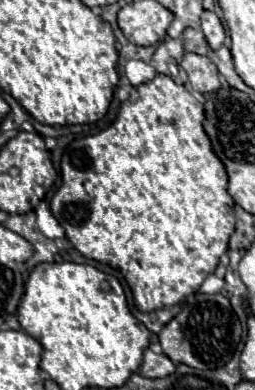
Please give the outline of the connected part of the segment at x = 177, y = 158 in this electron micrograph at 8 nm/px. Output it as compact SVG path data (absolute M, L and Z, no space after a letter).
M157 74L151 82L145 82L137 88L133 88L133 94L129 100L125 100L121 104L119 110L119 118L115 124L111 124L107 130L95 134L95 136L87 136L87 138L79 138L75 142L71 142L63 154L61 160L61 188L57 190L57 194L51 200L51 212L53 216L59 220L59 224L65 228L69 242L85 256L103 264L109 264L111 268L117 268L127 284L133 290L135 296L135 304L141 312L153 312L165 306L173 306L179 304L181 300L185 300L191 292L199 290L199 286L203 284L203 280L215 272L221 254L227 252L229 248L229 238L235 232L235 214L233 214L233 198L227 192L229 180L227 180L227 170L223 166L223 162L217 158L217 154L213 152L211 140L203 128L205 122L205 108L203 104L183 86L183 84L175 84L169 76Z

